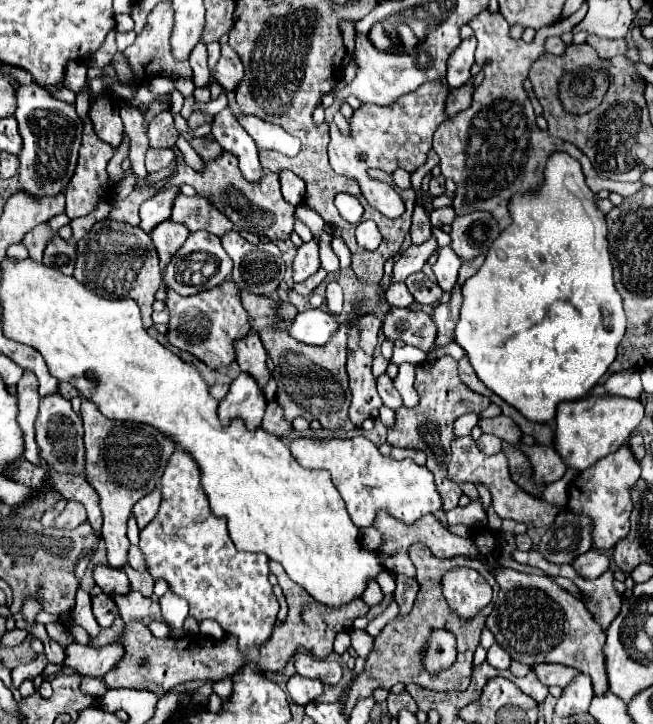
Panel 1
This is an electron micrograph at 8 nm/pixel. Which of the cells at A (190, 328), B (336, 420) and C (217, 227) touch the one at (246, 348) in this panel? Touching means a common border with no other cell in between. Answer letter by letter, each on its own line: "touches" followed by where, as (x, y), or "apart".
A: touches (236, 341)
B: touches (261, 341)
C: apart

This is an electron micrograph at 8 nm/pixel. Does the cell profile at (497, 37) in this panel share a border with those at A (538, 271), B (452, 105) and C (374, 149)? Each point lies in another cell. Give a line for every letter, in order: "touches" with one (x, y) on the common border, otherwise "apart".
A: touches (517, 193)
B: touches (466, 107)
C: touches (435, 130)

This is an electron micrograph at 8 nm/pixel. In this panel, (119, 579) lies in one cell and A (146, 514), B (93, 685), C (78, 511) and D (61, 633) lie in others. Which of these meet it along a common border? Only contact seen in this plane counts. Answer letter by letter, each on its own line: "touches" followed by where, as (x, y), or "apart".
A: apart
B: apart
C: apart
D: apart

